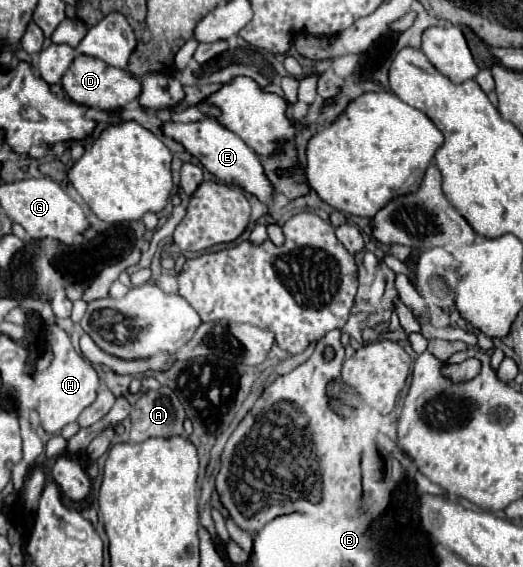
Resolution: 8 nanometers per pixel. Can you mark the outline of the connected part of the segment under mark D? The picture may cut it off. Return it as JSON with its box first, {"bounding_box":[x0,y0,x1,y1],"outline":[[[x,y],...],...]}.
{"bounding_box":[61,53,141,111],"outline":[[[81,53],[73,59],[71,67],[67,69],[67,73],[61,79],[61,85],[71,101],[75,101],[79,105],[87,105],[91,109],[103,109],[103,111],[121,109],[129,101],[137,99],[137,95],[141,91],[139,79],[135,79],[127,71],[111,67],[97,57],[89,57],[89,55],[81,55]]]}

